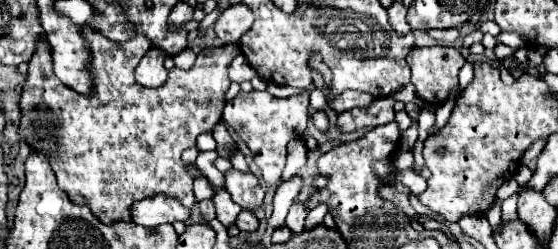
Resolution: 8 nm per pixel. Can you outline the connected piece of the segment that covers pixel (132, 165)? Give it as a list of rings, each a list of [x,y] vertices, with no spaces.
[[[87,30],[87,42],[93,52],[93,78],[95,94],[91,98],[79,96],[75,90],[65,88],[53,72],[51,48],[45,42],[39,42],[35,56],[29,62],[29,74],[21,98],[21,124],[19,134],[25,142],[43,154],[49,154],[51,166],[57,174],[59,188],[67,192],[73,204],[87,206],[97,220],[103,224],[131,222],[131,204],[141,198],[151,198],[155,194],[169,194],[181,200],[187,208],[193,208],[193,176],[189,176],[185,164],[181,162],[181,152],[195,146],[195,138],[201,132],[211,132],[221,120],[223,106],[227,102],[225,92],[229,90],[227,68],[231,60],[241,54],[239,44],[211,47],[201,50],[197,55],[199,66],[193,66],[189,72],[179,74],[177,82],[167,82],[161,88],[147,89],[135,82],[135,68],[149,50],[149,40],[145,36],[135,36],[125,44],[115,44],[105,36]]]

